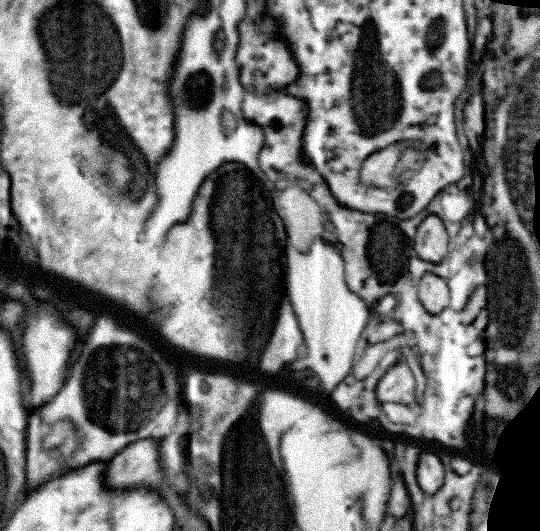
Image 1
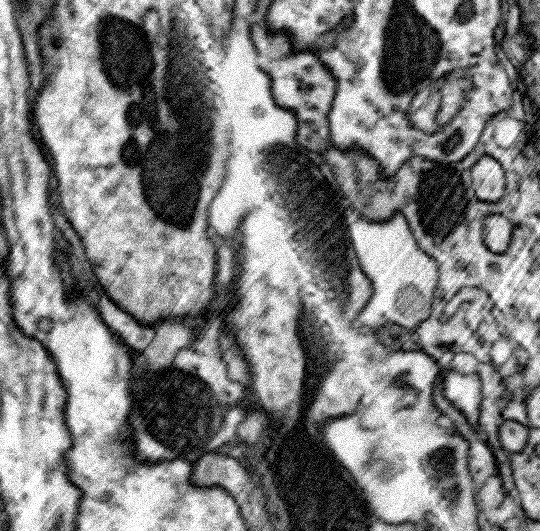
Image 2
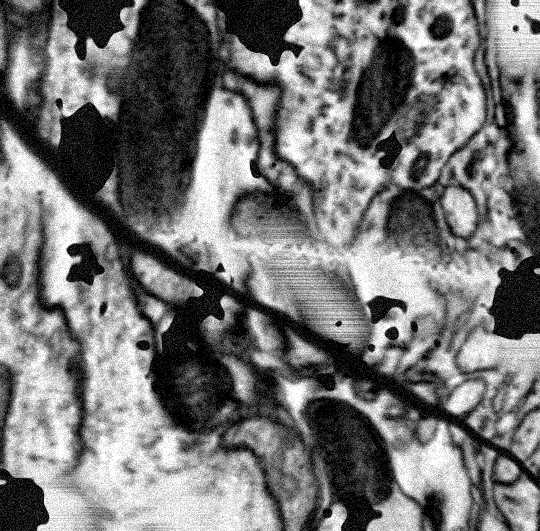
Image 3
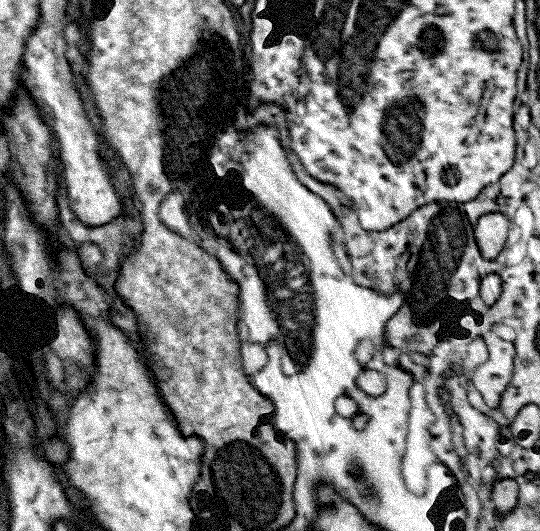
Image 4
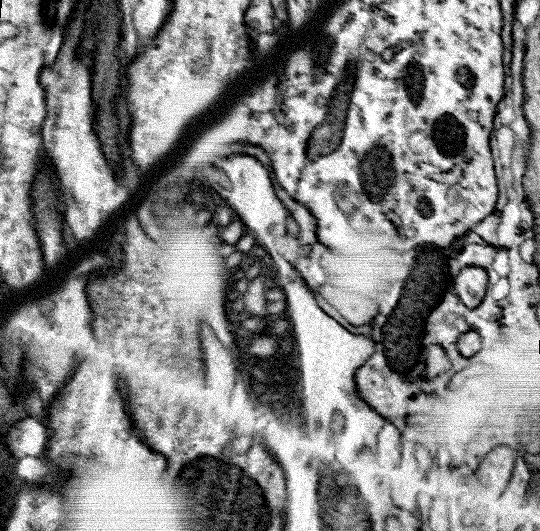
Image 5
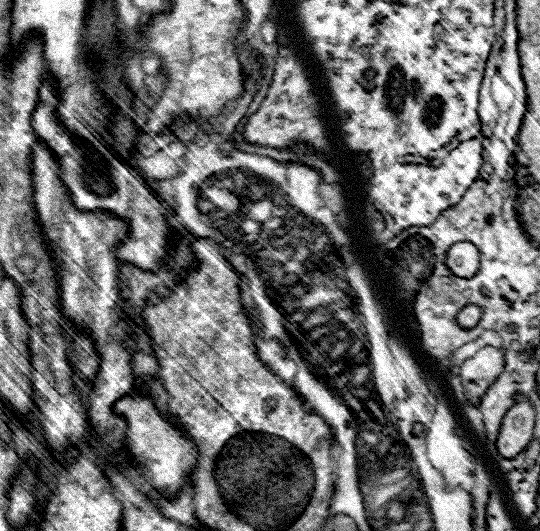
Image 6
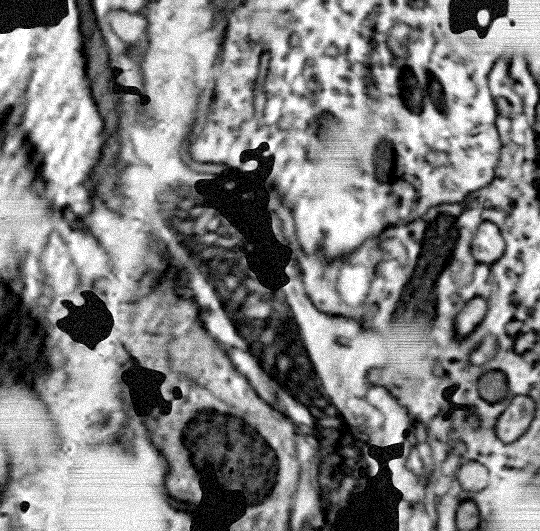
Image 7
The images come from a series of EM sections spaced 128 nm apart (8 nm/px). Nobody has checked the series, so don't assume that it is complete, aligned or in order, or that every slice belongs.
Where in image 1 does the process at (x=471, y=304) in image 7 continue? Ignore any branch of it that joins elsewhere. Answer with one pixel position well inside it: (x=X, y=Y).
(x=433, y=291)

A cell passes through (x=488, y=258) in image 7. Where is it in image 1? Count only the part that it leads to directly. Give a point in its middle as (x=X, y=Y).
(x=432, y=242)

